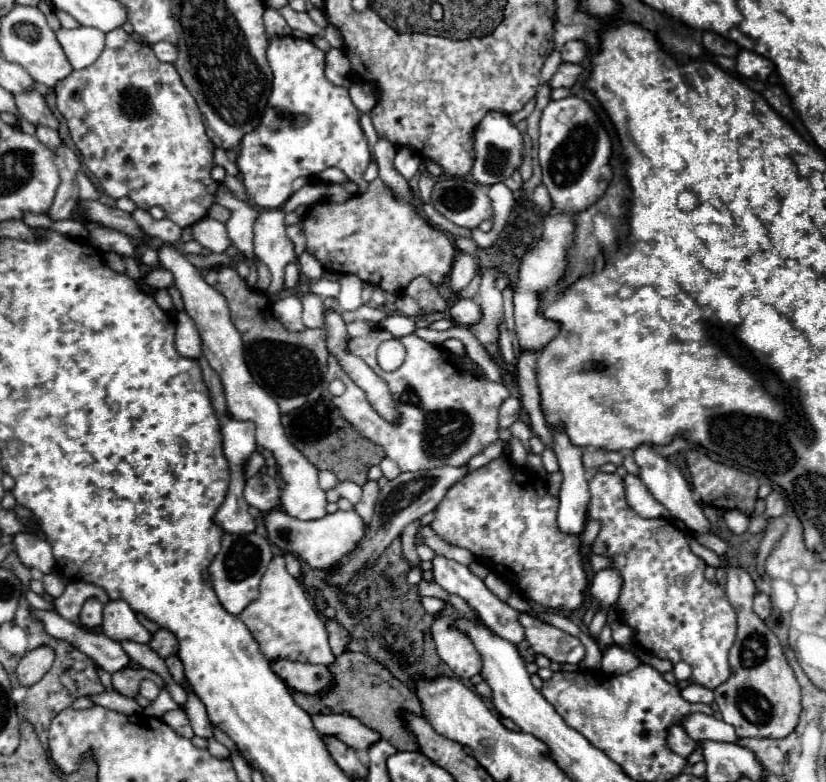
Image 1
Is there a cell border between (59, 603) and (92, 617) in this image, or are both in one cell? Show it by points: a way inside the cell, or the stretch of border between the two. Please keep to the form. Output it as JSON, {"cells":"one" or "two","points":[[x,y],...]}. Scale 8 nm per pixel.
{"cells":"two","points":[[80,625],[79,614],[82,610],[82,605],[87,600],[90,600],[91,598],[96,598],[99,599],[104,605]]}

